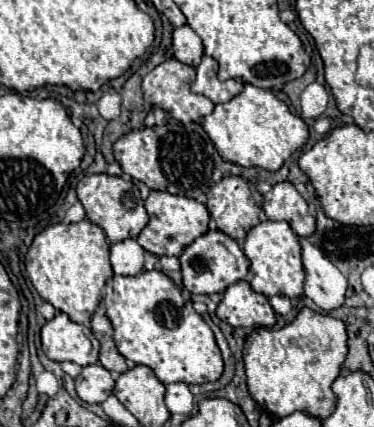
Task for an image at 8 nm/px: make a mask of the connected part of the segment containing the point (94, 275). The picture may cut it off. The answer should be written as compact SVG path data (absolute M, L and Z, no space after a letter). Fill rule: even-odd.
M89 220L67 226L59 222L45 228L33 238L25 254L25 268L39 296L53 304L59 312L65 312L77 324L83 324L93 316L101 302L101 288L105 286L107 278L113 276L107 236L97 224Z

